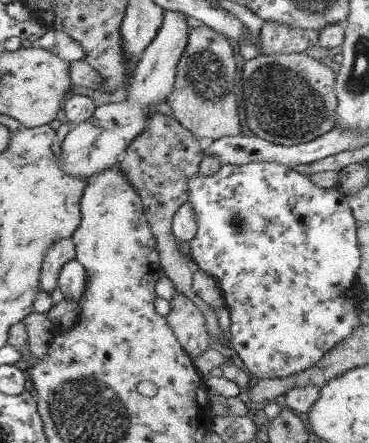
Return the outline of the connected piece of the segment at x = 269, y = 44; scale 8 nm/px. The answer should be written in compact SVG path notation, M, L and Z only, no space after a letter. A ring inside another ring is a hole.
M264 21L259 30L260 54L286 55L302 53L307 48L318 46L318 32Z

